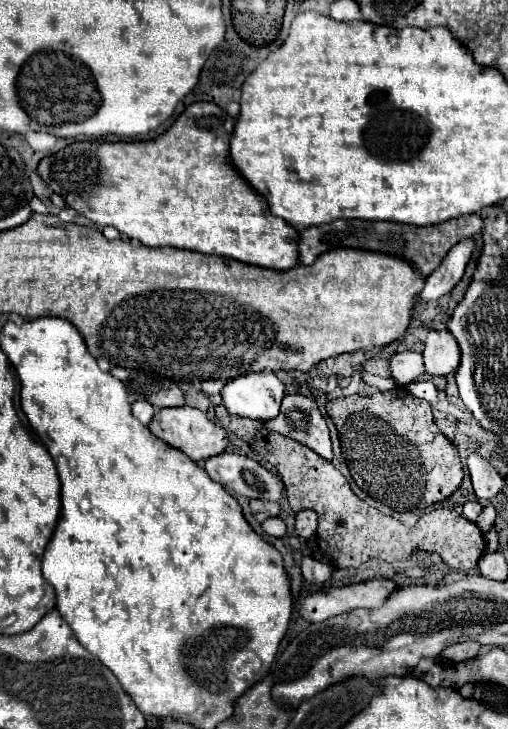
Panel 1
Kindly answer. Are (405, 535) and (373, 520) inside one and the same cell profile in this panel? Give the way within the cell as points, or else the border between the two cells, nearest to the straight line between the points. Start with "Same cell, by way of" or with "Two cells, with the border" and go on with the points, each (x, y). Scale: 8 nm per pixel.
Same cell, by way of (389, 524)

